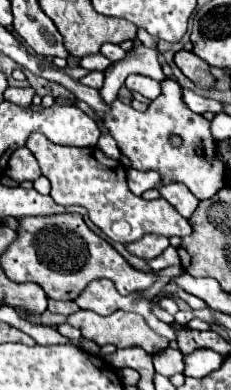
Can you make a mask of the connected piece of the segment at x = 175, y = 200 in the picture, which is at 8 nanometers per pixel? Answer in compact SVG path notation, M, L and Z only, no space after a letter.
M181 184L163 186L163 188L159 188L159 192L161 192L161 198L165 198L183 218L189 218L199 204L193 198L193 194L189 194L189 190L185 190L185 186L181 186Z

